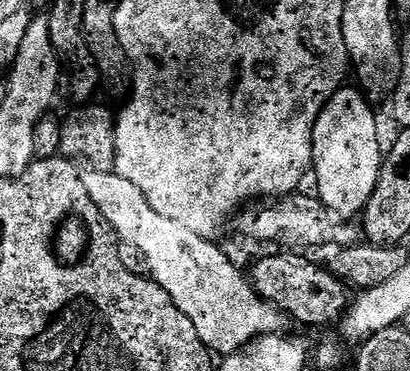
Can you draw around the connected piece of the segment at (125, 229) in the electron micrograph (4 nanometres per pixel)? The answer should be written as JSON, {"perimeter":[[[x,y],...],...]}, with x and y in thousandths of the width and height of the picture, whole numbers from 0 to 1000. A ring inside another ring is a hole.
{"perimeter":[[[212,450],[198,474],[217,536],[227,536],[239,582],[280,617],[280,636],[354,685],[363,698],[366,744],[407,787],[412,806],[480,881],[480,903],[524,957],[561,957],[615,927],[634,908],[671,903],[695,868],[693,846],[641,809],[610,755],[524,663],[522,647],[471,633],[471,623],[383,580],[315,482],[295,482],[278,461],[259,466]]]}

